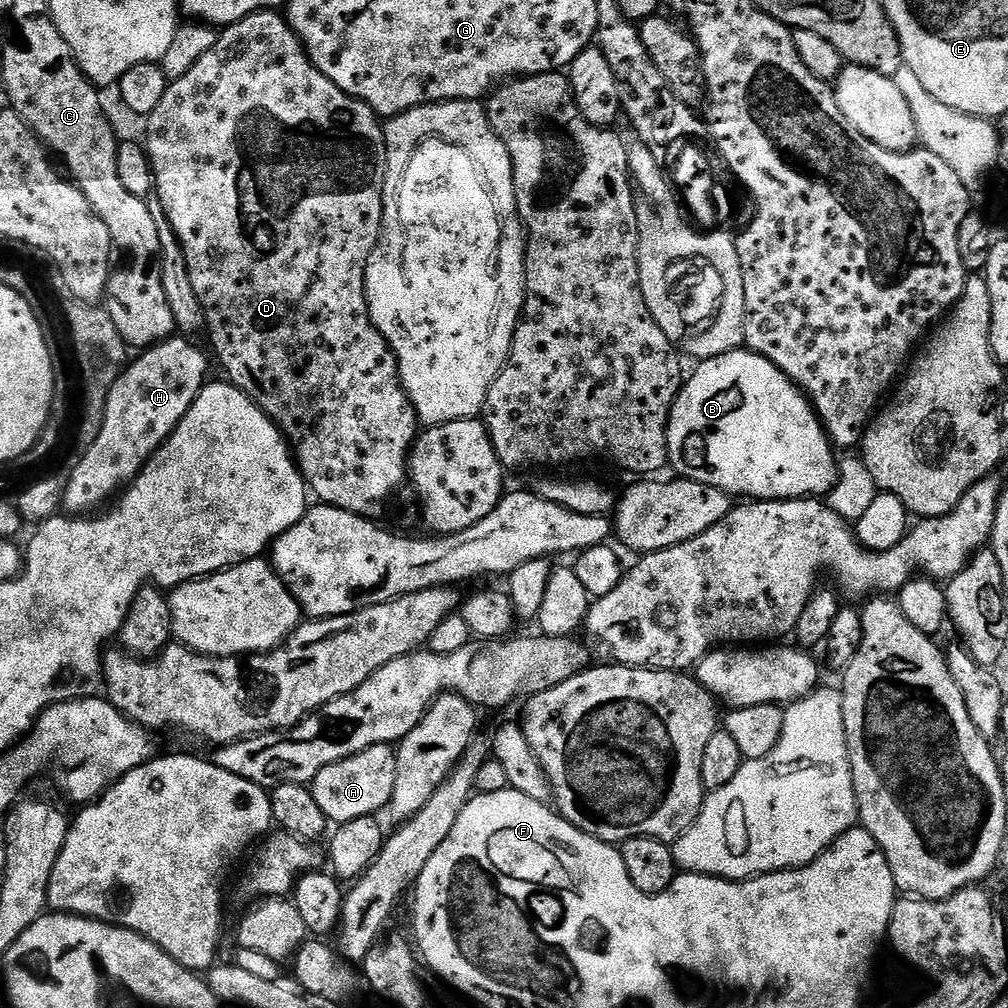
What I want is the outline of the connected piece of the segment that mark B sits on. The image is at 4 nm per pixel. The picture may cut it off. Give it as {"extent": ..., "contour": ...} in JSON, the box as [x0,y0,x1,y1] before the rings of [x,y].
{"extent":[668,350,838,501],"contour":[[[737,350],[727,352],[721,356],[715,356],[709,360],[695,365],[696,373],[687,377],[686,383],[676,396],[672,407],[672,413],[668,419],[668,462],[673,472],[679,479],[693,480],[706,486],[714,486],[718,490],[727,492],[733,498],[747,498],[749,501],[758,500],[798,500],[801,498],[824,498],[827,497],[834,487],[837,477],[838,456],[834,451],[834,445],[824,431],[824,425],[820,417],[812,411],[812,405],[808,397],[789,380],[782,370],[778,370],[766,358],[762,358],[757,352]]]}

